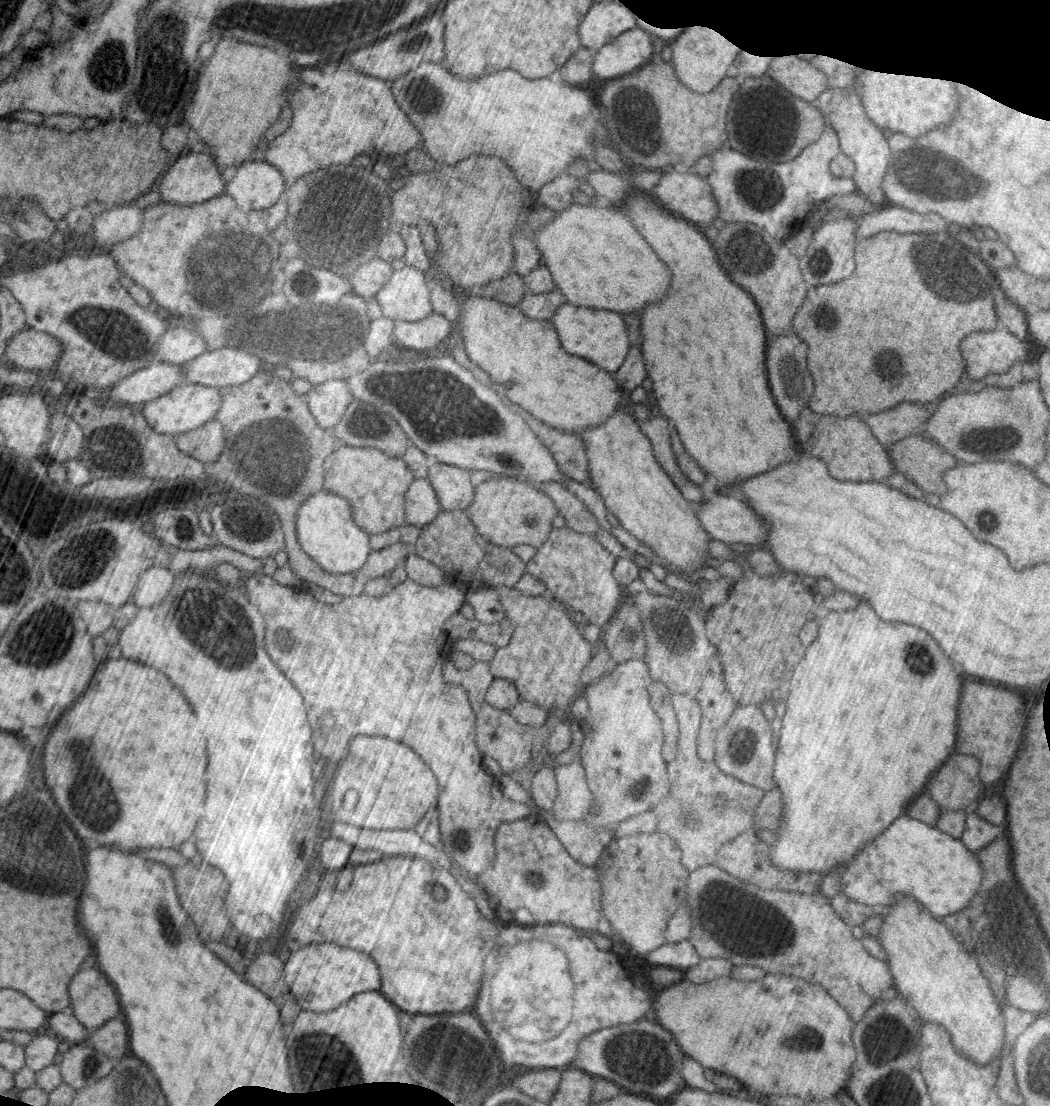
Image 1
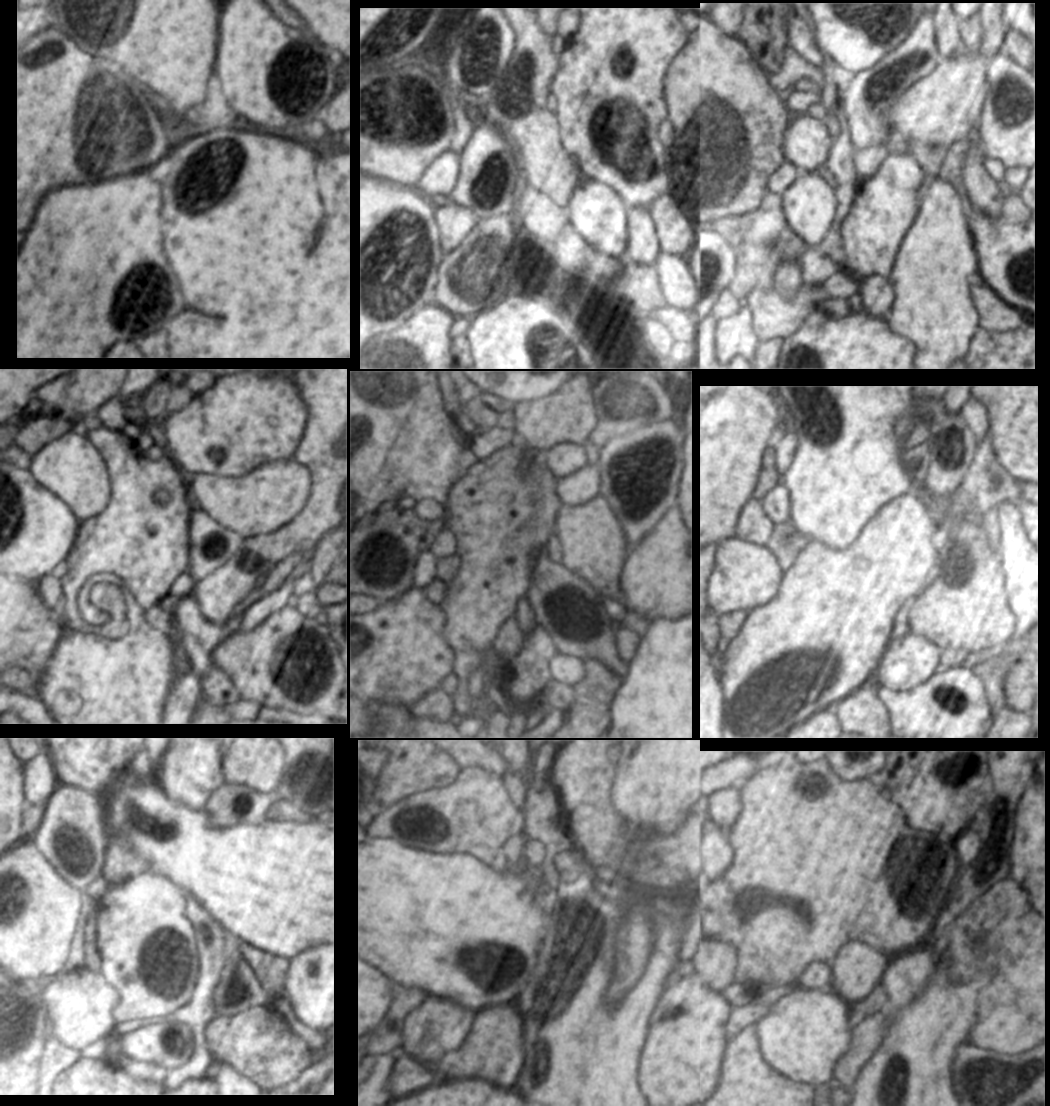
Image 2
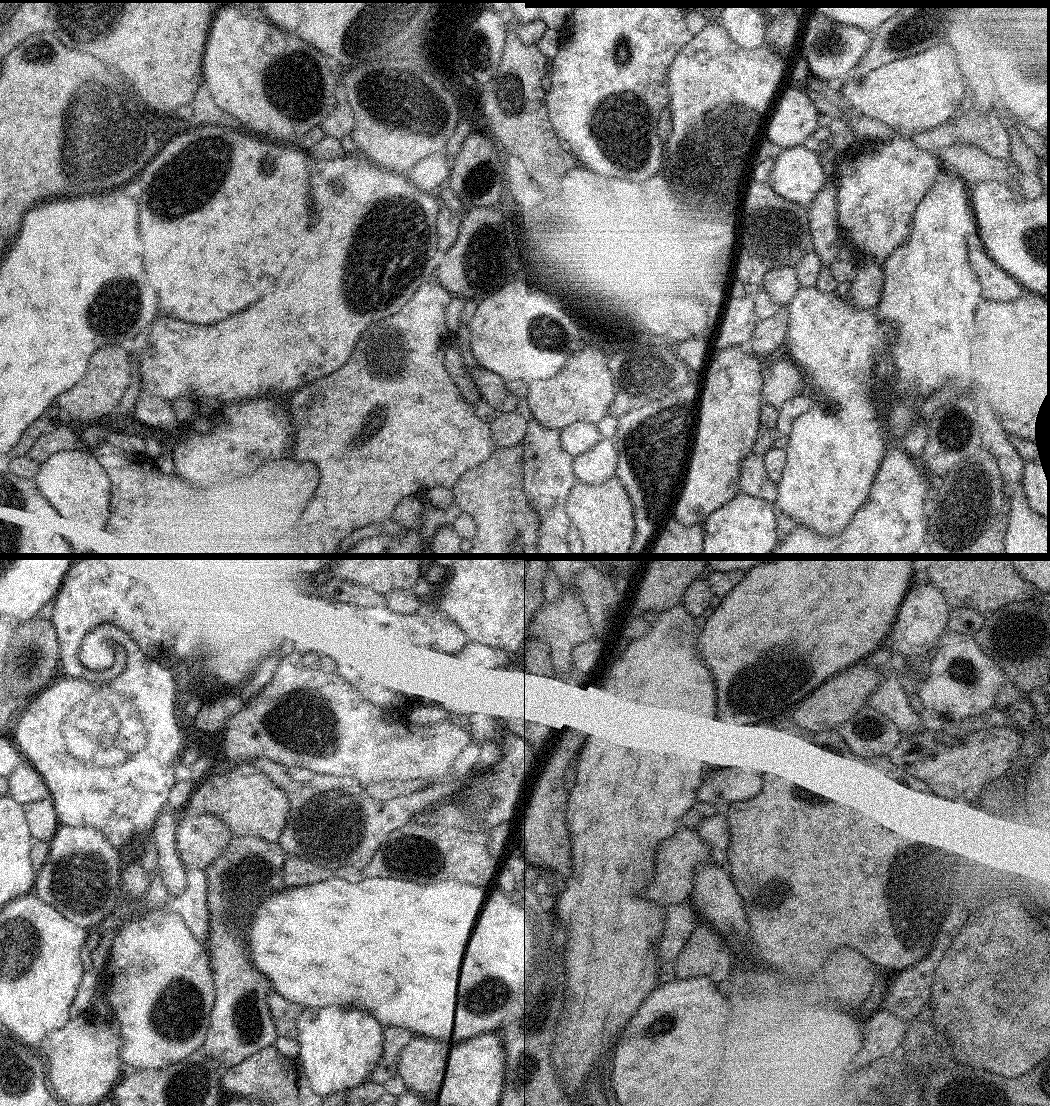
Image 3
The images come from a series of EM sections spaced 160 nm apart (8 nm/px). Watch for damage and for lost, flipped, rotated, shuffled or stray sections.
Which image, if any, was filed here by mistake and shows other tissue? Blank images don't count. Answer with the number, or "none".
none

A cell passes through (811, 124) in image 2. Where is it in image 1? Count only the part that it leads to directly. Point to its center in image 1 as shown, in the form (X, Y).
(195, 178)

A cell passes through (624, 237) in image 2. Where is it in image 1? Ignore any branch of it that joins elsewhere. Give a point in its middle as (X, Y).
(190, 406)

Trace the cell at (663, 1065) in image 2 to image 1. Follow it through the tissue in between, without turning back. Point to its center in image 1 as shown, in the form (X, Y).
(1006, 504)

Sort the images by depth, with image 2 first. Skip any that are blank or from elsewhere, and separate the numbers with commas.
2, 3, 1

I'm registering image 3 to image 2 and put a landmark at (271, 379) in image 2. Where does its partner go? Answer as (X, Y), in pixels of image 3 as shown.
(280, 389)

